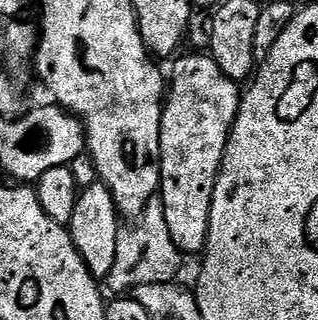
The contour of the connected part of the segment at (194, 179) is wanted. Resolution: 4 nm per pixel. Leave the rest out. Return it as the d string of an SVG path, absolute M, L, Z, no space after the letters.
M210 54L182 56L174 61L176 64L171 68L171 76L169 72L169 91L163 105L159 192L163 197L165 221L173 242L183 254L199 254L207 247L215 183L219 177L219 169L223 167L223 155L227 149L227 139L231 136L231 128L235 125L235 115L239 112L241 88L236 81L224 74Z

